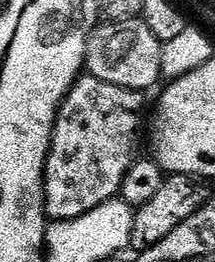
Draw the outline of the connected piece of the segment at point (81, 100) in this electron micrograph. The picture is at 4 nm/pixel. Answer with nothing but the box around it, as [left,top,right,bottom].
[43,74,145,221]

